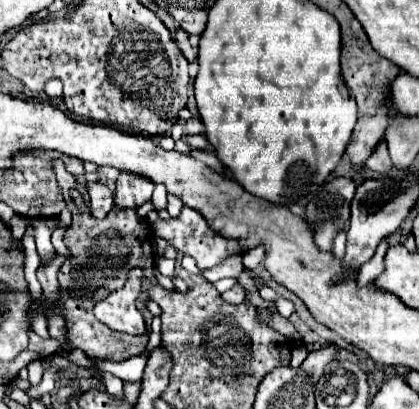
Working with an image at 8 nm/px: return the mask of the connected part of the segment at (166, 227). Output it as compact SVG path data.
M183 207L181 215L175 219L153 221L151 231L157 237L163 237L165 241L169 241L183 255L191 255L197 261L197 267L201 271L215 267L217 263L221 263L225 257L229 257L233 253L241 253L241 247L239 247L239 243L235 243L235 239L223 239L221 235L215 235L215 231L211 231L211 227L203 219L203 215L199 215L197 211L191 211L191 207Z

